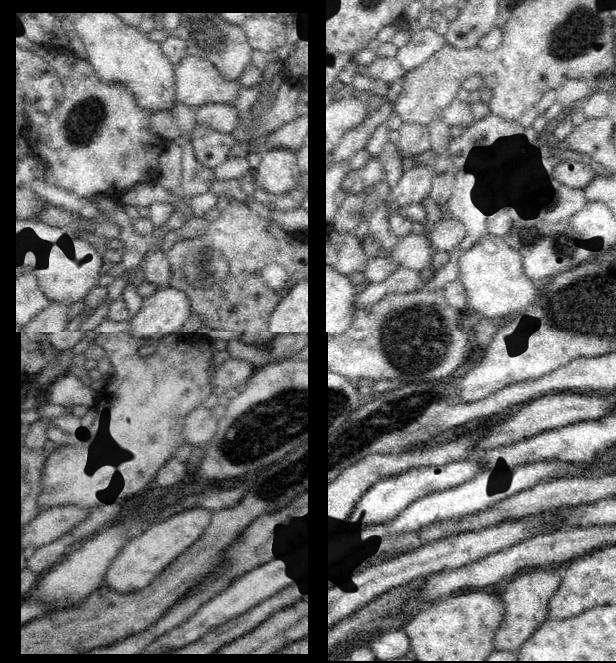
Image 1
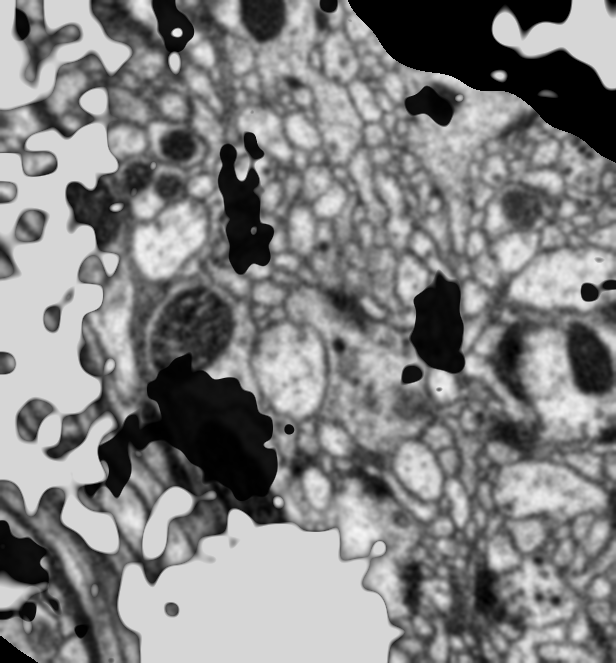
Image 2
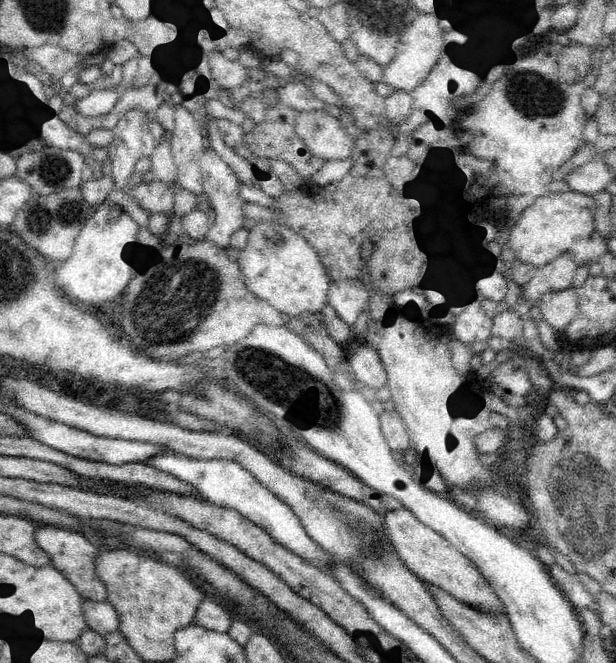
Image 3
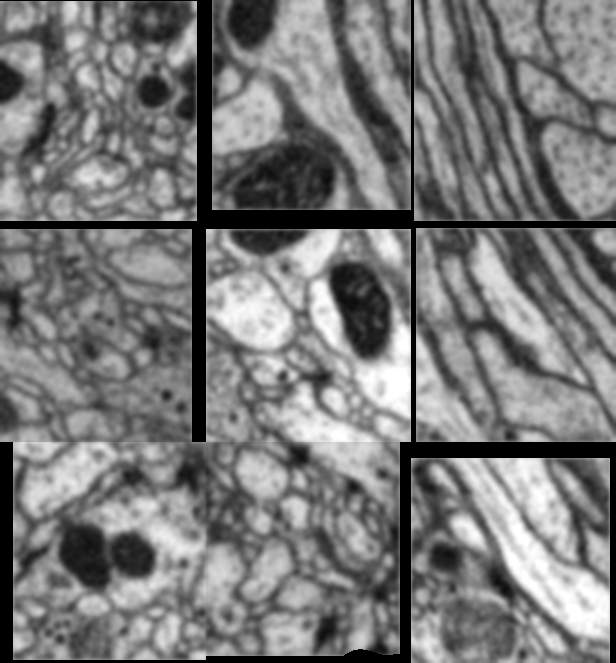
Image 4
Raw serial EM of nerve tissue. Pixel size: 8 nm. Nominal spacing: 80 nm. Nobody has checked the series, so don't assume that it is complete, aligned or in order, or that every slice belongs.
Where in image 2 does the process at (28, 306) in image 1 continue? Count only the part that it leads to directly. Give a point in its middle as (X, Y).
(531, 534)

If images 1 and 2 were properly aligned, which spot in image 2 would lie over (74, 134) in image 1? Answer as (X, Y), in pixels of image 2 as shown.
(594, 373)

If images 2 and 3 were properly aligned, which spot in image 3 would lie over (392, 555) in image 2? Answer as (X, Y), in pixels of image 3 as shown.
(456, 377)

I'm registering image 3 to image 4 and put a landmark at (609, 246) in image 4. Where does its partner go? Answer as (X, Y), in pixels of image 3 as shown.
(216, 622)

